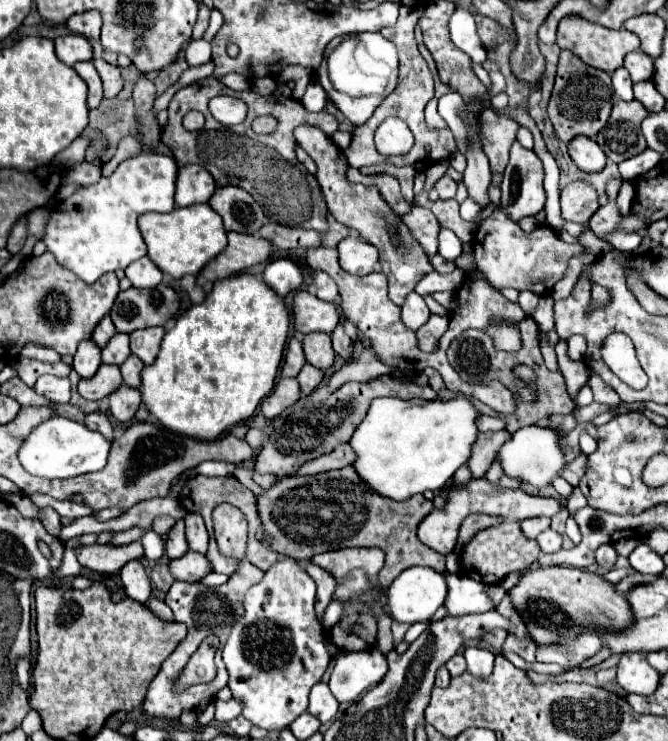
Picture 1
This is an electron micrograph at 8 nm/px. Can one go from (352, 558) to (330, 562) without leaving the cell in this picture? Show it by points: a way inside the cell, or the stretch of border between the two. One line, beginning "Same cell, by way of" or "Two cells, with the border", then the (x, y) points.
Same cell, by way of (342, 556)

